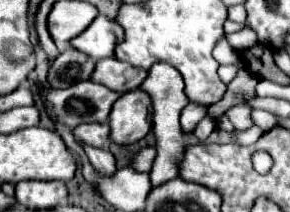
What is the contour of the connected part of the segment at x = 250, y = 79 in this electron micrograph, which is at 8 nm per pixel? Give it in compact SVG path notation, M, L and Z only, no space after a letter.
M246 69L240 70L233 81L228 85L222 100L209 106L208 114L214 118L221 116L232 106L255 98L254 88L257 83L257 76L249 73Z

